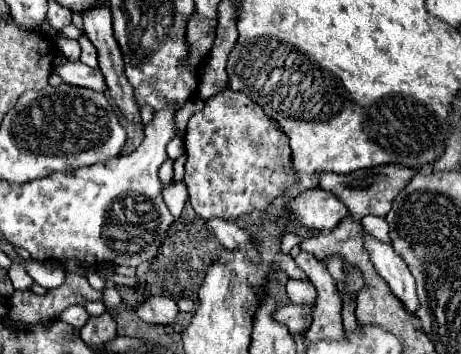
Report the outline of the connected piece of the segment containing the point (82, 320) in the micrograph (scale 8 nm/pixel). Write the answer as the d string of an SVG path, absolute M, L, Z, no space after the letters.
M74 305L74 307L64 309L64 313L60 315L60 319L66 321L66 323L70 323L74 329L80 329L80 327L86 325L86 321L88 321L88 313L86 313L84 307Z

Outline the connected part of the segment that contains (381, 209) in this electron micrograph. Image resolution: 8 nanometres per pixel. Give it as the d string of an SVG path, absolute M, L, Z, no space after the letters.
M380 165L376 169L358 169L348 175L322 173L316 187L324 189L324 191L332 191L348 207L348 211L354 219L362 219L366 215L386 215L392 205L392 197L396 193L400 193L400 189L404 187L404 181L408 181L408 177L412 177L412 173L416 173L416 171L404 169L402 165Z

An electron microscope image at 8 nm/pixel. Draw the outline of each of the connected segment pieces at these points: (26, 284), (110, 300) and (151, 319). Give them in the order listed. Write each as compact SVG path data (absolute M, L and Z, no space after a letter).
M12 261L10 269L8 269L8 277L10 277L14 289L30 289L34 285L34 279L28 275L26 267L20 265L18 261Z
M108 285L108 287L104 287L104 303L108 305L108 307L118 307L120 303L122 303L122 299L120 299L120 295L118 295L118 291L116 291L116 287L112 287L112 285Z
M152 297L138 305L136 315L152 325L170 325L178 315L178 305L170 297Z

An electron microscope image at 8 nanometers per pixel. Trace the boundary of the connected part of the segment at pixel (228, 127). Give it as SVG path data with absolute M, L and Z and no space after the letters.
M230 87L206 99L204 109L190 117L184 135L184 147L188 155L186 175L184 175L184 183L188 187L188 199L192 209L206 221L236 219L256 209L266 211L270 209L276 197L286 193L296 183L288 135L284 135L284 131L276 125L276 121L272 121L248 95L232 91Z

